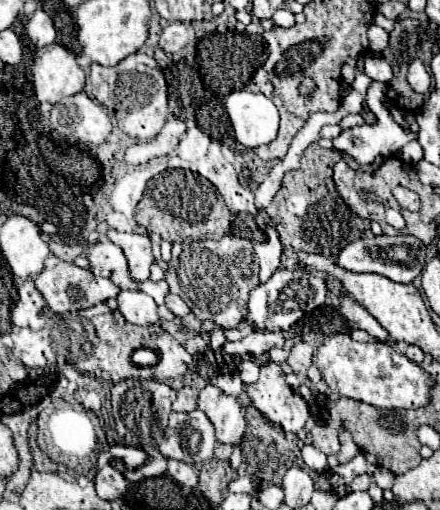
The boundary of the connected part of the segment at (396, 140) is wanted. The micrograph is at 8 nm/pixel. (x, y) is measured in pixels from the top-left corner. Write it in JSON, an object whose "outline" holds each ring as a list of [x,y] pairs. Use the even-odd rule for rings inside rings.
{"outline":[[[374,81],[374,83],[368,87],[368,95],[366,95],[368,109],[370,109],[372,113],[376,113],[376,119],[378,119],[378,121],[376,121],[374,125],[370,125],[370,127],[346,129],[346,131],[342,131],[342,133],[334,139],[334,149],[352,155],[360,165],[372,163],[376,155],[388,157],[388,155],[392,155],[396,149],[402,149],[406,143],[418,139],[418,133],[414,133],[412,129],[404,129],[402,125],[398,125],[398,123],[390,117],[386,105],[384,105],[384,103],[380,101],[380,97],[378,97],[378,89],[382,89],[382,87],[384,87],[384,83],[376,83],[376,81]]]}

